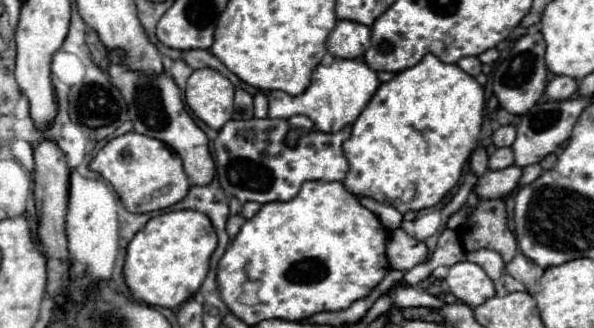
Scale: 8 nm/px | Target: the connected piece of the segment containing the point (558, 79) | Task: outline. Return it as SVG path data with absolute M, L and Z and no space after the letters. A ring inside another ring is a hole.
M554 76L546 86L546 96L552 100L568 100L576 96L578 82L570 76Z

